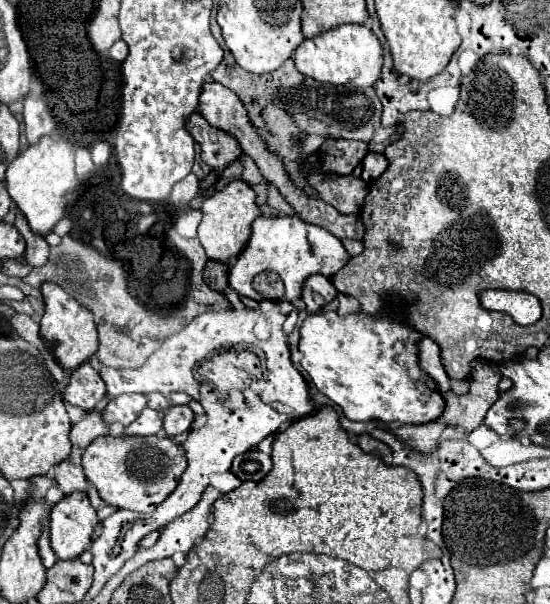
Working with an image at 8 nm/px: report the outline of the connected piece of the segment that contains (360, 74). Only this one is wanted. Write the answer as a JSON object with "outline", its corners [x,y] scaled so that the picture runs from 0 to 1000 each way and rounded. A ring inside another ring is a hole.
{"outline":[[[622,40],[571,63],[556,63],[538,79],[535,103],[553,126],[564,126],[578,136],[618,139],[636,146],[665,146],[665,142],[680,142],[680,136],[691,129],[698,83],[691,76],[691,66],[680,60],[680,53],[669,43]]]}

